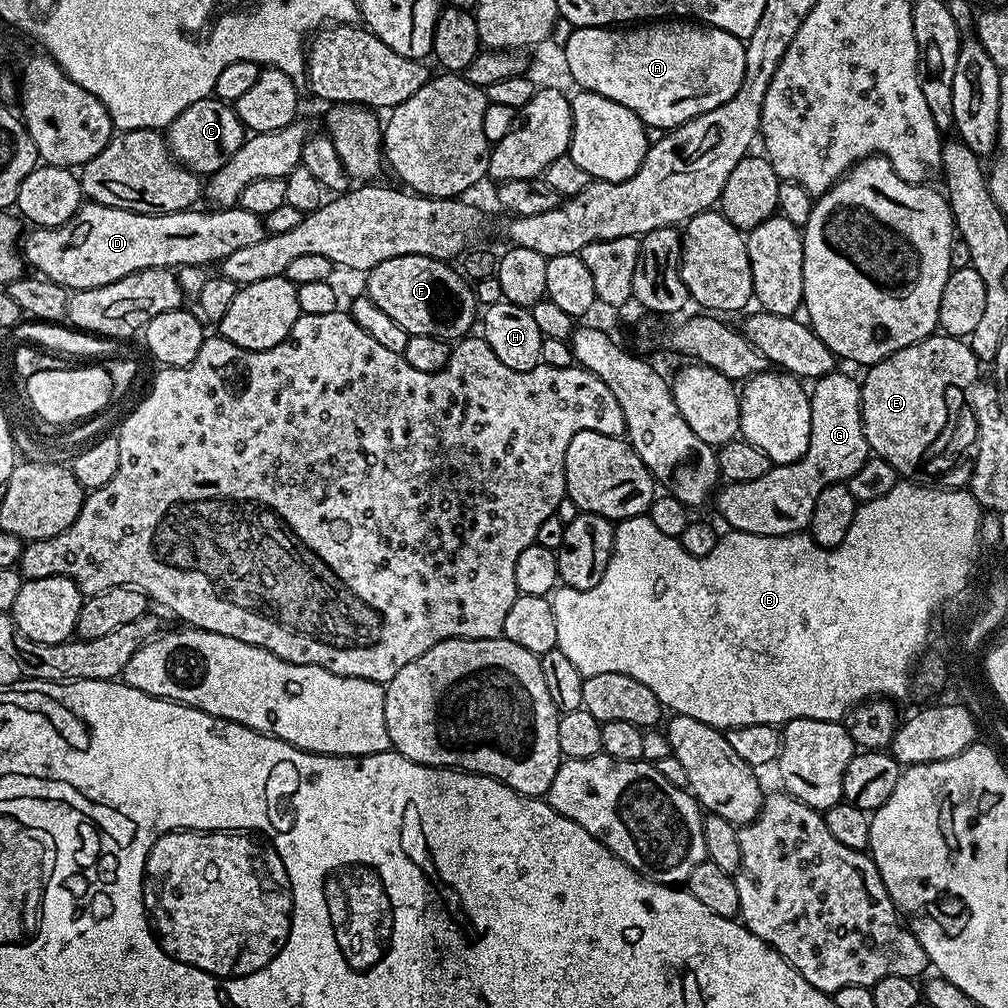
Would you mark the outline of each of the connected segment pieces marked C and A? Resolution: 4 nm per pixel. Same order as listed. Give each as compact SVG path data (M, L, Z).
M209 98L186 106L166 129L166 143L173 160L197 174L217 172L244 145L246 129L231 103Z
M648 22L643 26L629 27L627 30L620 26L609 26L607 28L575 27L573 33L570 34L569 41L564 45L564 50L566 59L570 64L573 82L577 89L593 92L594 94L602 94L602 98L610 98L610 102L618 102L618 106L626 106L626 110L634 110L636 117L649 128L658 127L671 130L680 124L685 124L687 120L694 119L695 116L701 116L718 106L722 106L722 102L730 102L730 98L734 98L738 94L738 86L742 86L744 72L748 69L744 46L745 41L721 28L701 26L696 22Z

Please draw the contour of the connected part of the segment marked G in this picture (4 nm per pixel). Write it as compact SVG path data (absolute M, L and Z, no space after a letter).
M833 370L811 385L810 446L806 446L806 454L802 454L798 462L777 464L762 474L762 478L754 478L750 482L725 483L715 493L714 504L716 500L716 508L731 531L763 536L793 536L796 532L804 532L812 523L812 511L814 502L818 502L818 494L822 494L826 486L845 483L868 461L870 449L860 417L860 380L840 371Z

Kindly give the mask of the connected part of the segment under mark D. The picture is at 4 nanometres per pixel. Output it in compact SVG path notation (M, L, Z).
M84 202L62 226L33 227L32 233L23 237L22 255L43 279L79 290L106 286L147 268L176 270L179 264L215 265L234 254L234 250L242 250L266 235L263 219L250 214L250 210L233 206L212 212L196 211L147 216Z

